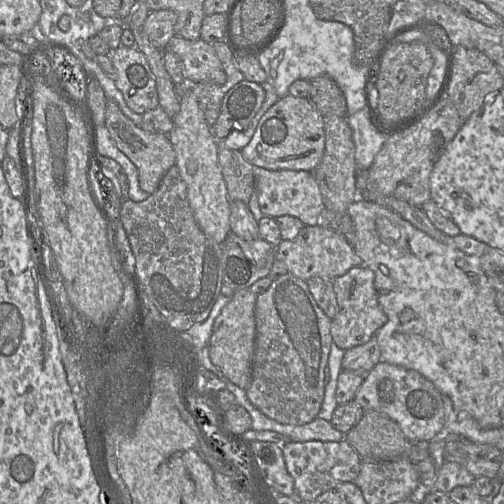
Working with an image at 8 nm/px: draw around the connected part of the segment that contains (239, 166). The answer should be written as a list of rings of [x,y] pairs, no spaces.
[[[221,142],[218,154],[229,199],[248,204],[255,191],[254,165],[240,150],[229,149]]]

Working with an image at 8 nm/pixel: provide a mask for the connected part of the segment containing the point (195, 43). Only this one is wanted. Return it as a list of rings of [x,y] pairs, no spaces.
[[[175,35],[163,50],[171,51],[181,58],[187,83],[223,84],[226,81],[226,74],[213,45],[201,38],[188,40]]]

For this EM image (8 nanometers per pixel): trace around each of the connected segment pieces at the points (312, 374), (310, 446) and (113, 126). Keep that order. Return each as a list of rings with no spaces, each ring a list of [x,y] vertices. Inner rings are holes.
[[[288,272],[287,274],[273,280],[270,287],[263,294],[257,295],[255,321],[256,339],[253,356],[252,380],[246,390],[249,401],[264,415],[282,424],[303,425],[313,421],[315,418],[317,418],[324,399],[326,369],[328,366],[330,349],[333,343],[331,336],[331,319],[329,319],[322,309],[317,305],[312,294],[310,293],[307,282]]]
[[[318,440],[290,441],[281,446],[285,465],[295,485],[295,496],[302,501],[314,501],[320,494],[345,482],[354,482],[362,460],[354,448],[345,440],[322,442]]]
[[[107,97],[104,126],[117,148],[136,166],[140,188],[149,194],[154,193],[165,173],[176,164],[176,152],[168,136],[143,130],[123,114],[113,99]]]

